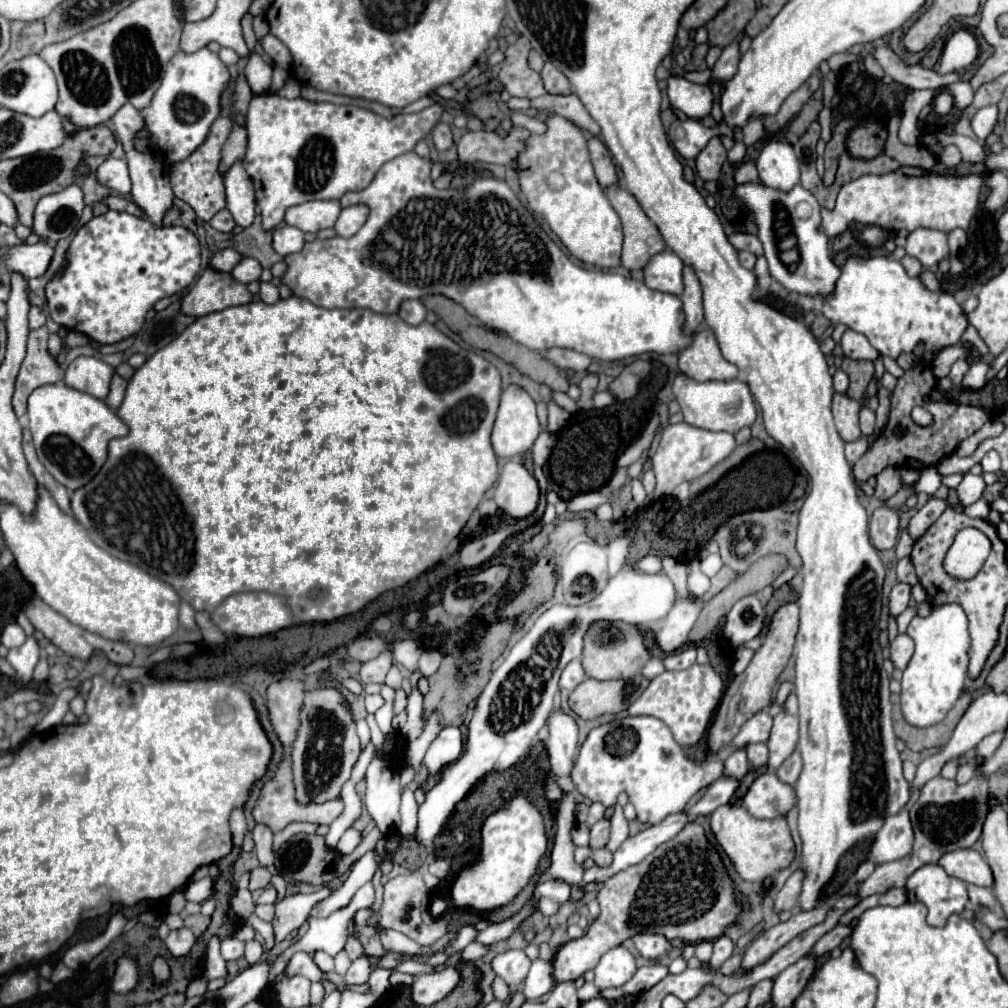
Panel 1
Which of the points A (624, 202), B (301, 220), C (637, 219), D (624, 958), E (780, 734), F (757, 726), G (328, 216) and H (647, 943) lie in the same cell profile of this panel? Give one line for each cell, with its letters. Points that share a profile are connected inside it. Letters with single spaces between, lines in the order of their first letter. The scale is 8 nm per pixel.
A C
B G
D
E
F
H

